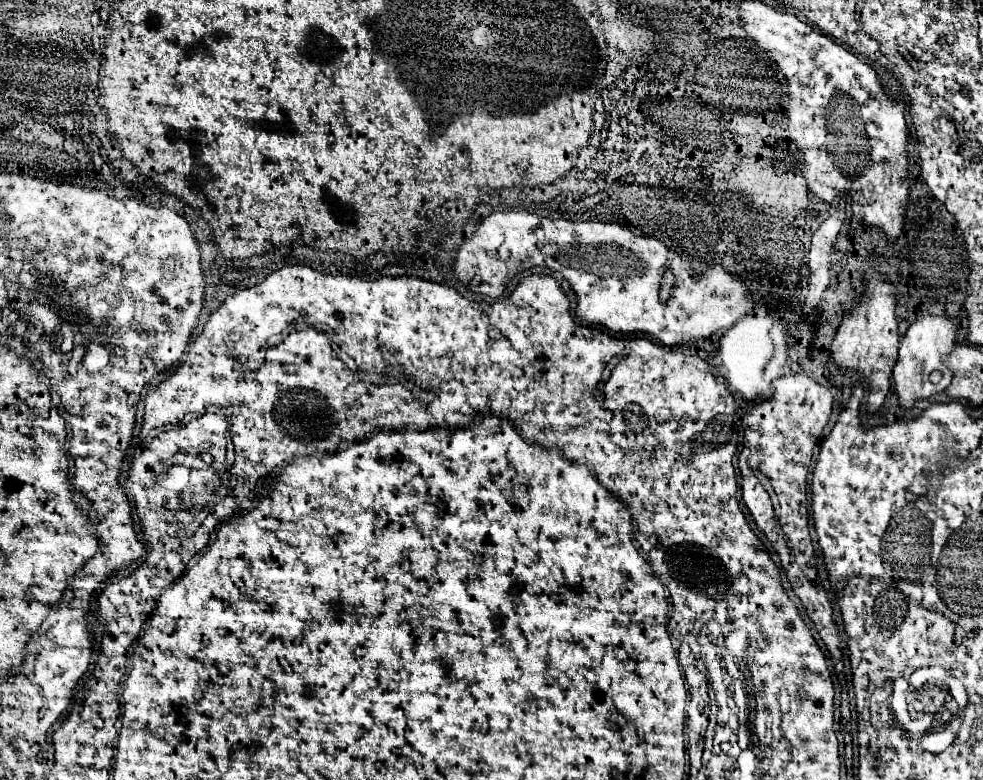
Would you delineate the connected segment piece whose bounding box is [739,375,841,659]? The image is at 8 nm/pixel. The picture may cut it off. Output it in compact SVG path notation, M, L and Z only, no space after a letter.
M805 375L779 377L773 381L773 387L773 397L763 399L757 407L751 407L743 417L743 451L739 453L739 471L743 477L741 497L753 521L779 555L781 567L787 573L791 589L807 609L807 615L815 623L825 647L831 655L839 659L841 635L833 621L829 597L817 583L817 557L809 537L807 485L803 483L803 479L807 479L813 447L831 417L833 395L829 389L821 387Z

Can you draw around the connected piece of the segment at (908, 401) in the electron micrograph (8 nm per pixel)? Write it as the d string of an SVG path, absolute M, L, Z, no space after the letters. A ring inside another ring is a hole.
M921 315L905 333L905 337L901 339L899 345L899 357L897 357L897 365L893 369L893 383L895 383L895 395L899 399L899 407L901 409L909 409L913 407L915 401L919 399L929 399L933 395L939 395L947 389L947 385L951 383L953 375L949 371L949 367L945 365L945 357L949 355L951 347L955 345L955 323L945 317L945 315ZM931 373L939 373L941 379L937 383L931 381Z

